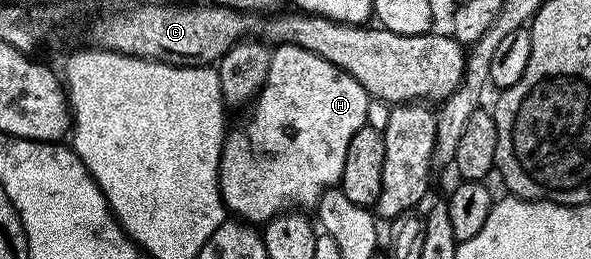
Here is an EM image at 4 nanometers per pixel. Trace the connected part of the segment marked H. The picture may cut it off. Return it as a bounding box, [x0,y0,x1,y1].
[218,45,372,226]

